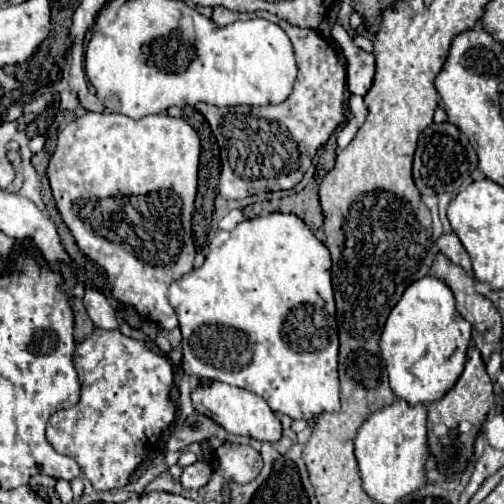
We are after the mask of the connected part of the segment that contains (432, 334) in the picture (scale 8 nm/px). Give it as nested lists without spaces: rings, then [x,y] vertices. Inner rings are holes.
[[[431,275],[413,281],[391,309],[379,339],[381,357],[385,359],[389,385],[395,397],[409,405],[439,401],[461,375],[469,341],[471,325],[457,313],[447,283]]]

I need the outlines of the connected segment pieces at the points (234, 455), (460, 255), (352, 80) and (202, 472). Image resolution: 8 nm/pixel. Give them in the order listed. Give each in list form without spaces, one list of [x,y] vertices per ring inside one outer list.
[[[223,443],[217,447],[217,467],[215,471],[231,481],[231,483],[251,483],[263,465],[259,451],[251,445],[237,445],[237,443]]]
[[[455,233],[441,235],[441,239],[437,241],[437,245],[439,245],[439,249],[441,249],[441,253],[443,253],[445,257],[449,257],[455,265],[461,265],[461,267],[463,267],[463,269],[473,277],[471,259],[469,259],[469,255],[467,255],[465,247],[461,245],[461,241],[459,241],[459,237],[457,237]]]
[[[339,25],[333,27],[331,35],[341,45],[343,55],[347,59],[347,89],[353,95],[365,95],[371,89],[373,75],[375,75],[375,57],[373,57],[373,53],[359,49],[353,43],[351,35]]]
[[[197,461],[197,463],[193,463],[193,465],[189,465],[189,467],[183,469],[179,481],[181,481],[183,489],[199,491],[199,489],[209,481],[209,475],[211,475],[211,467],[209,467],[209,463],[205,463],[205,461]]]

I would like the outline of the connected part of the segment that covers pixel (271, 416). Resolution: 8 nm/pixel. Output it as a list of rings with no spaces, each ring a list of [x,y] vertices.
[[[199,381],[197,387],[191,391],[191,401],[197,413],[213,419],[221,427],[225,427],[233,435],[249,435],[259,441],[277,441],[281,437],[281,423],[275,417],[275,413],[269,409],[269,405],[257,397],[251,391],[231,387],[223,381]]]

